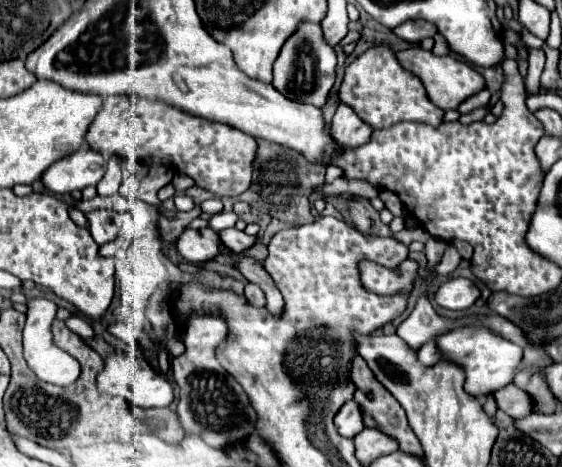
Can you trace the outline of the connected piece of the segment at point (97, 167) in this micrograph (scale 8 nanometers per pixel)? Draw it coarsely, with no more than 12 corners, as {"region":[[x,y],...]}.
{"region":[[82,148],[42,174],[48,192],[68,196],[96,186],[102,154]]}

